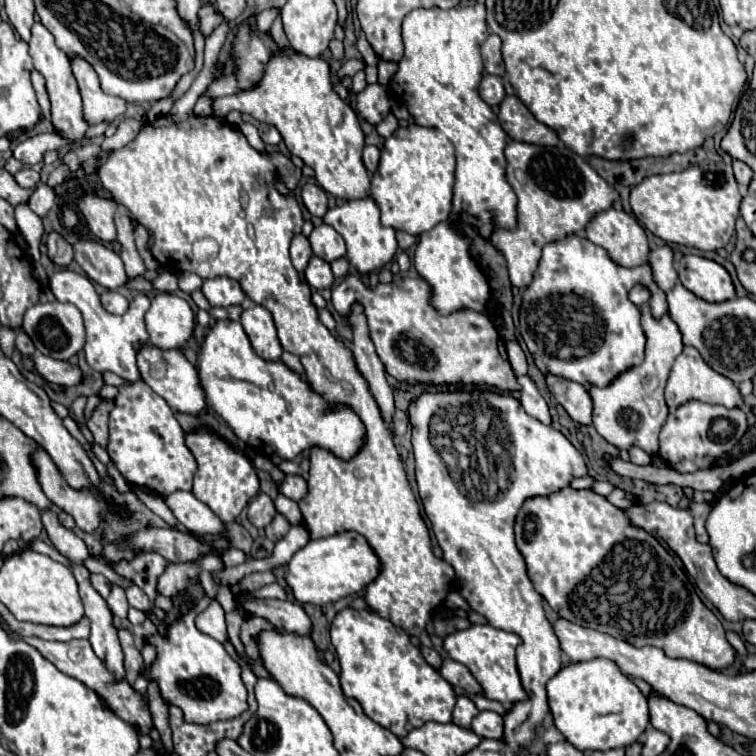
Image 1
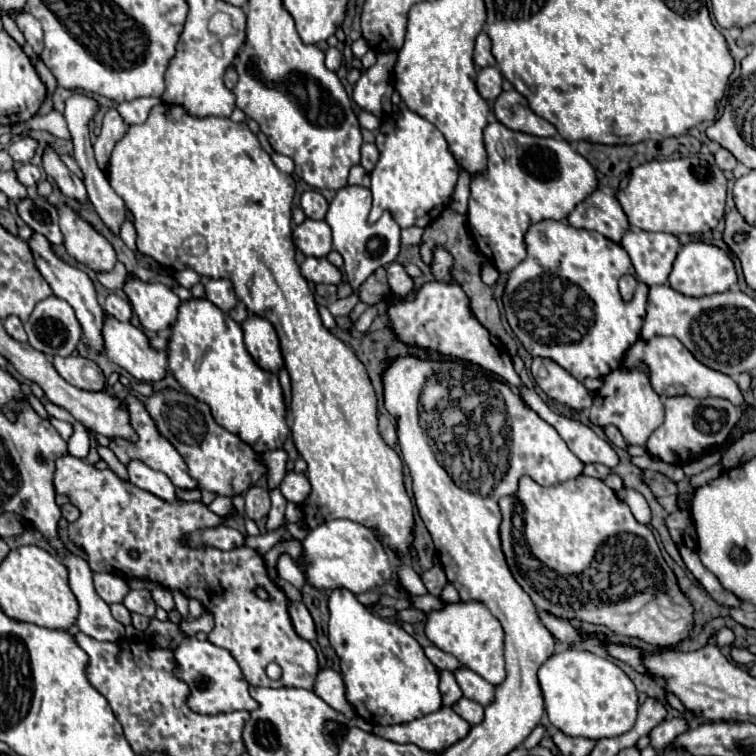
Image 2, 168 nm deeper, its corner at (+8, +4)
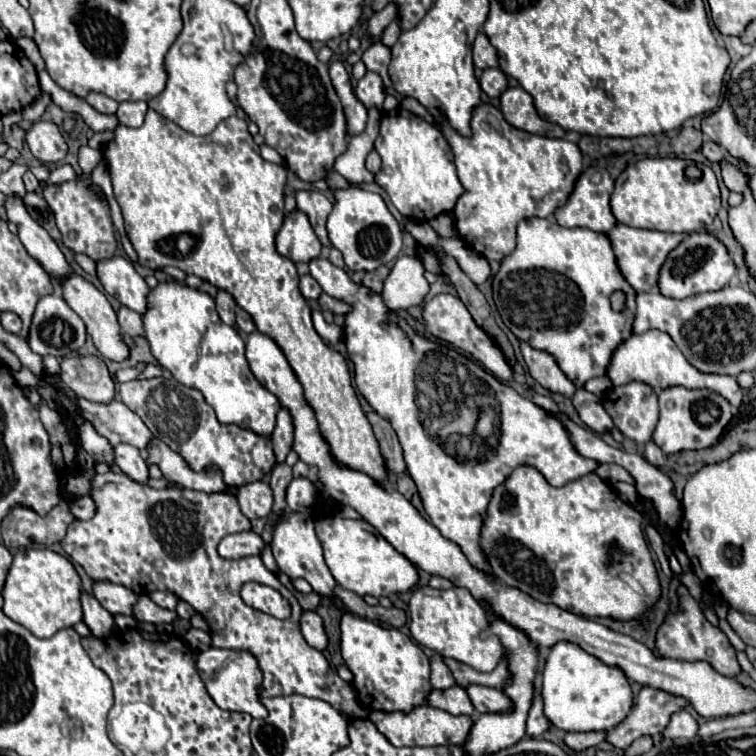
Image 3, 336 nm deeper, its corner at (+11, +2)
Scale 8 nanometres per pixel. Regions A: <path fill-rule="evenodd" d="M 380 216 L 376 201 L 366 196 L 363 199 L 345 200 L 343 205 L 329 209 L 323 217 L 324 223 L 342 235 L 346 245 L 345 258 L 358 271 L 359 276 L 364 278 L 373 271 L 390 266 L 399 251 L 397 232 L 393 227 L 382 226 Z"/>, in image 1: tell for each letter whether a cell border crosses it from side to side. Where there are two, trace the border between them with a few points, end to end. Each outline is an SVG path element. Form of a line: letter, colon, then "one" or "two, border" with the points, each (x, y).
A: one

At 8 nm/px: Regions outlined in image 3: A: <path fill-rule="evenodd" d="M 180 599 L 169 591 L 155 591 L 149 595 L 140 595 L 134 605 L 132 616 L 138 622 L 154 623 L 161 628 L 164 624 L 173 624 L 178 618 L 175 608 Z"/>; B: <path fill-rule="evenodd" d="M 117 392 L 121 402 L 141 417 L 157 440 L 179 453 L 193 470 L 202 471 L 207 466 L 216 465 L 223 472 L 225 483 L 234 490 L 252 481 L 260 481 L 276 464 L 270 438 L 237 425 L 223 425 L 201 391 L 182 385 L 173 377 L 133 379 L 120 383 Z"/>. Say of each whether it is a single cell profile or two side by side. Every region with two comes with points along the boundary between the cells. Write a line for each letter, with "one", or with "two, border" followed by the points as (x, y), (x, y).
A: two, border (149, 595), (157, 604), (174, 610)
B: one

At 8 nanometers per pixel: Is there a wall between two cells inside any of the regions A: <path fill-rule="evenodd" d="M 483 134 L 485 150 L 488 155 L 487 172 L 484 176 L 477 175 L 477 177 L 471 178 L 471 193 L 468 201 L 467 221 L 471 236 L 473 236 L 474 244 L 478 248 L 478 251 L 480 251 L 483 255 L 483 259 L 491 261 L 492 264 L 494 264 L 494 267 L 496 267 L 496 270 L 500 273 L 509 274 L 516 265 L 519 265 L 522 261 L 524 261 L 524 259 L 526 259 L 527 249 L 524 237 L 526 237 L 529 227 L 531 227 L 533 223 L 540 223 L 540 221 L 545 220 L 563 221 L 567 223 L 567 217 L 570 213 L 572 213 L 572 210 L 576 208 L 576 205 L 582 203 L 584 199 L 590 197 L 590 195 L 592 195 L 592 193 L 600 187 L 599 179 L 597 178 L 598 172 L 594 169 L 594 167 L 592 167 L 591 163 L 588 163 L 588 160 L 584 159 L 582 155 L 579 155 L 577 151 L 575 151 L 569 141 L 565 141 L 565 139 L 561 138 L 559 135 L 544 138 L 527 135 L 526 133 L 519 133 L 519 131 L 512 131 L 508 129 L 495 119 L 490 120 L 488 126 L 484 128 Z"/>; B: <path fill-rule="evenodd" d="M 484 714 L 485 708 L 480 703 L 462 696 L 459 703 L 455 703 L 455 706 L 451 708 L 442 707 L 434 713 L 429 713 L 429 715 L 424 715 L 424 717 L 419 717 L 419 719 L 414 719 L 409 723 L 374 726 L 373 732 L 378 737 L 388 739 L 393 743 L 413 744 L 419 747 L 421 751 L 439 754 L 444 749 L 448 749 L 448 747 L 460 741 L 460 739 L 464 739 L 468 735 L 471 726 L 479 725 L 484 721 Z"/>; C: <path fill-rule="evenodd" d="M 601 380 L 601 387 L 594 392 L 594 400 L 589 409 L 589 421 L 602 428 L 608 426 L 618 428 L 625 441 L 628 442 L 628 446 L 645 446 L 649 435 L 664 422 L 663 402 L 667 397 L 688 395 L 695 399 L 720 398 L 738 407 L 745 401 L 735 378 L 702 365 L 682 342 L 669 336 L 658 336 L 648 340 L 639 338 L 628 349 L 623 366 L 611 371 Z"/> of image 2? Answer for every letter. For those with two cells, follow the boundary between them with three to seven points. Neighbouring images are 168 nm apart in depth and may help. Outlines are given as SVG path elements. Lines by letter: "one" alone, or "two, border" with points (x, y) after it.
A: one
B: two, border (450, 708), (459, 714), (470, 726)
C: two, border (622, 366), (640, 366), (643, 368), (649, 375), (652, 388), (663, 399)

